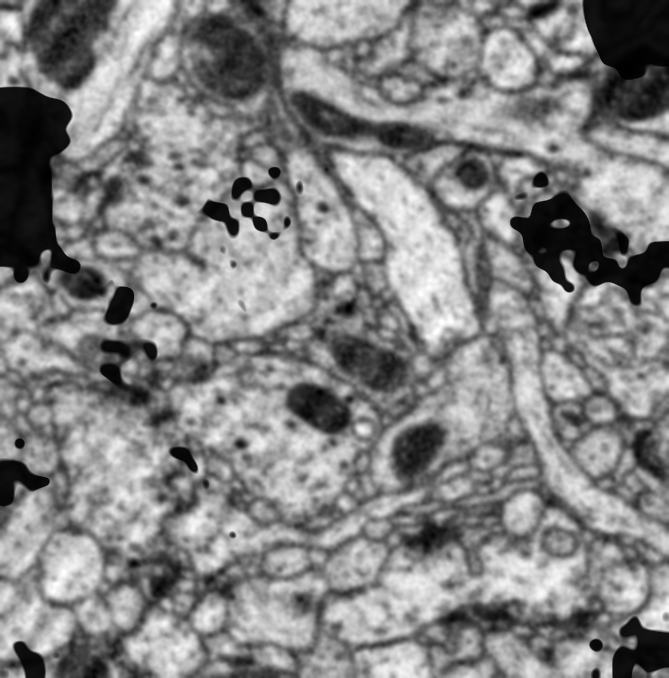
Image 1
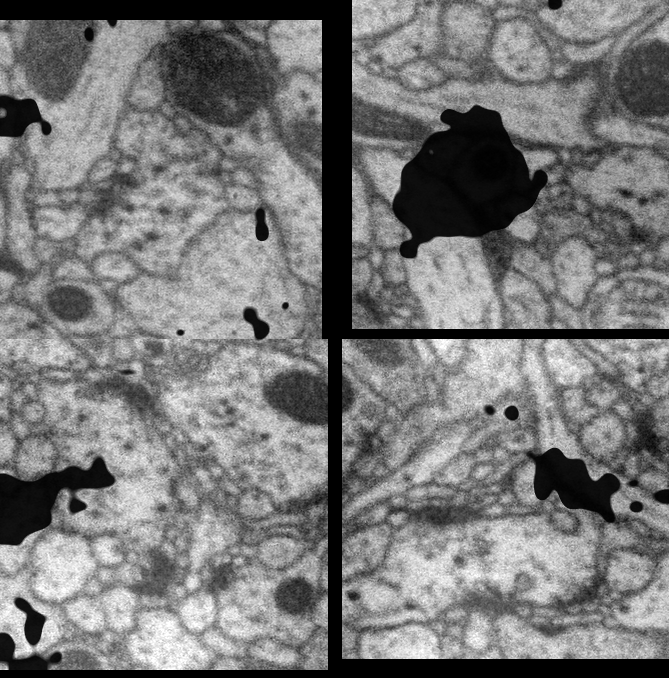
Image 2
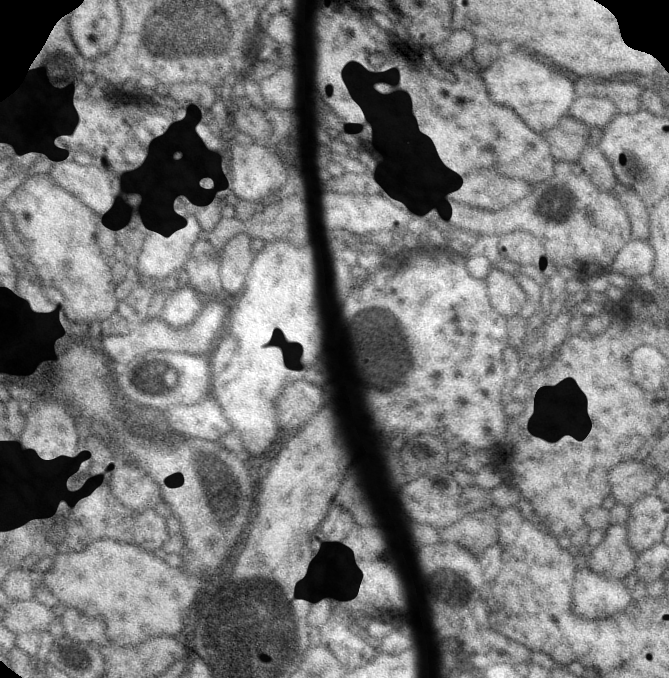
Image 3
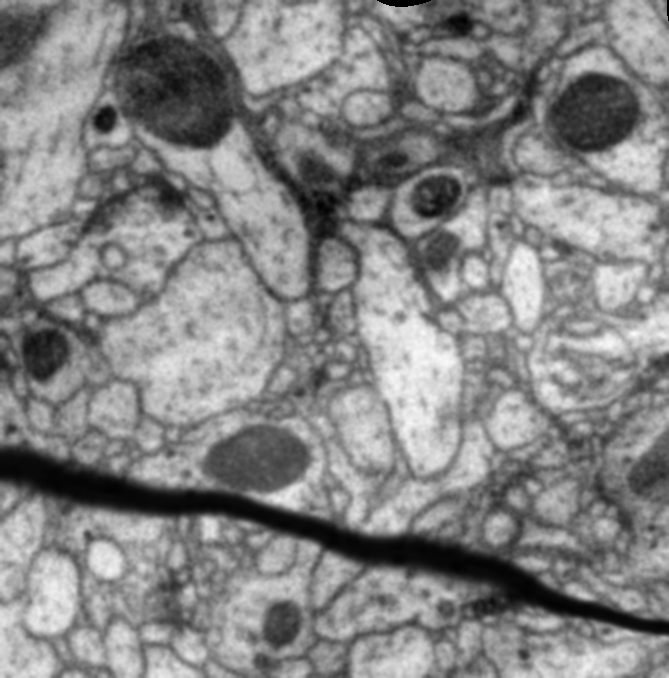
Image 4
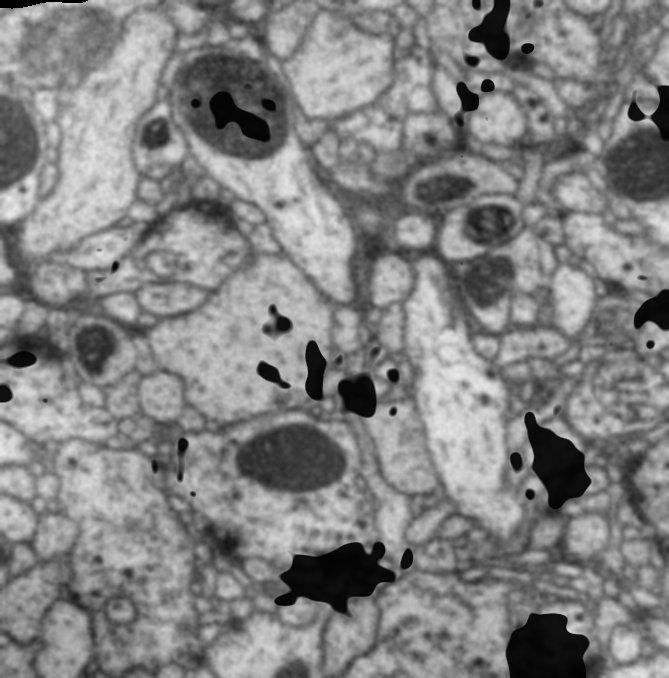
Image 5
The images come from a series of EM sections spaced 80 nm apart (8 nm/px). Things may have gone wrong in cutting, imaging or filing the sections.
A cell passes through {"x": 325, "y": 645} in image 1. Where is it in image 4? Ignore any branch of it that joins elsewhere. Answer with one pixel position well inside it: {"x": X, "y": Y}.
{"x": 330, "y": 661}

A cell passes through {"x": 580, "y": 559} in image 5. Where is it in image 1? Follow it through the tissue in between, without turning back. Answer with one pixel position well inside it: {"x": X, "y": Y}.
{"x": 597, "y": 453}

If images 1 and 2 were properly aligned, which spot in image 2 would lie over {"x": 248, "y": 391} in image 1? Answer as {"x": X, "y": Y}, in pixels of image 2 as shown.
{"x": 241, "y": 382}

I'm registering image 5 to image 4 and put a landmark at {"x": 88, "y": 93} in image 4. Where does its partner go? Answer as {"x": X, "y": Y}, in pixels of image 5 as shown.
{"x": 146, "y": 102}

